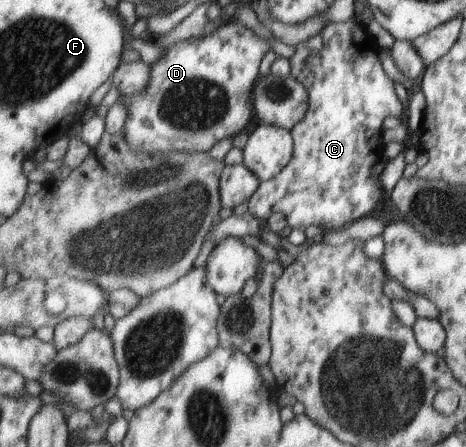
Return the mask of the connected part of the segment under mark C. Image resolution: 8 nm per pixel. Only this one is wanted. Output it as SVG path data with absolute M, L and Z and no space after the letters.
M355 17L346 22L332 23L326 26L320 34L317 34L309 41L303 42L298 46L296 54L290 59L292 62L291 74L297 79L300 79L300 82L303 82L308 87L311 94L311 107L309 108L307 117L292 130L295 136L295 158L292 159L292 162L284 169L284 172L281 172L275 179L262 181L260 188L253 194L250 200L250 211L264 224L274 212L282 212L289 226L293 229L298 228L305 230L306 228L310 228L310 226L314 226L314 224L321 224L324 225L325 231L328 229L340 230L342 227L348 227L357 220L368 216L368 214L378 206L378 202L382 200L384 190L382 190L382 184L380 184L381 181L379 178L374 179L374 176L372 176L372 170L374 170L374 165L377 160L384 156L384 147L386 145L382 141L382 135L386 118L388 118L388 116L400 117L402 110L405 110L405 106L402 106L400 98L396 96L392 78L386 74L386 70L384 70L384 66L382 66L382 60L380 60L380 54L378 54L379 48L376 38L370 34L366 26L356 22Z

